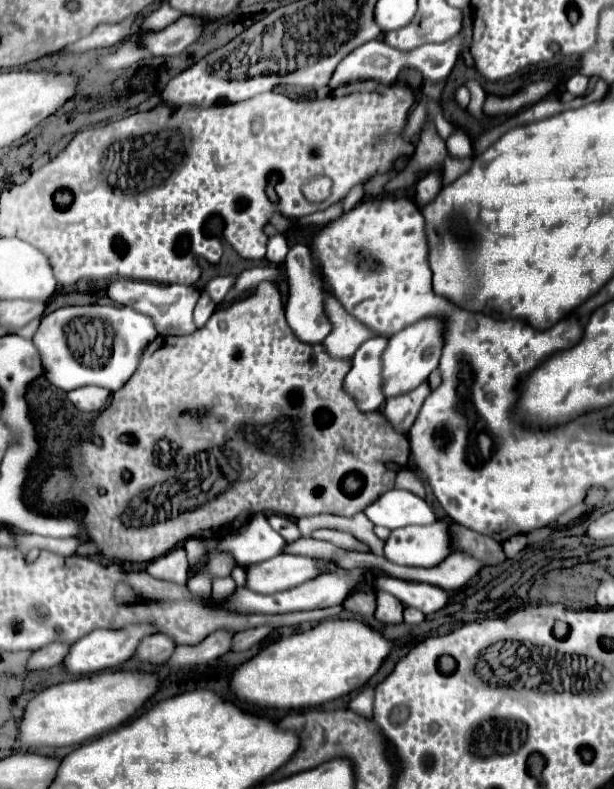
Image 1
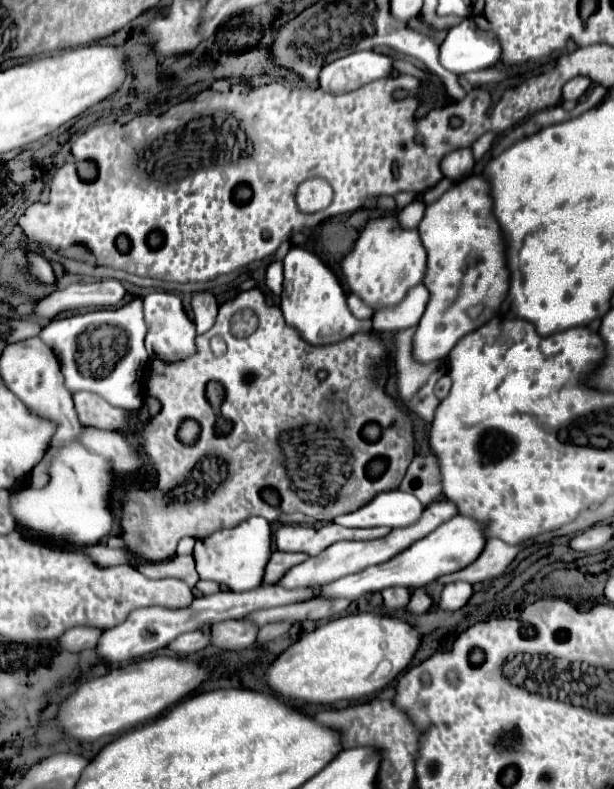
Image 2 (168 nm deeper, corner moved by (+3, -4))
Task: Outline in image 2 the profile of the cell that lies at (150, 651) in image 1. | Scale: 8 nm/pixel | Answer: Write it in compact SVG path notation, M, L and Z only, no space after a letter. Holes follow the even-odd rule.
M193 631L193 633L183 633L181 637L177 637L167 649L173 651L175 655L187 657L187 655L199 651L199 649L209 647L209 641L211 641L211 631L207 631L207 633Z

